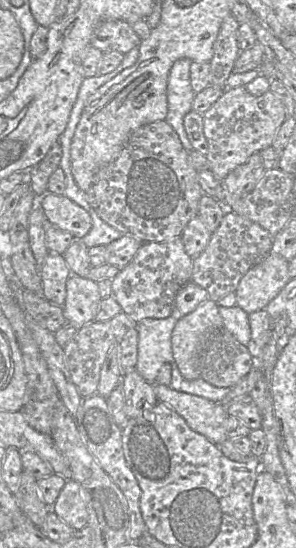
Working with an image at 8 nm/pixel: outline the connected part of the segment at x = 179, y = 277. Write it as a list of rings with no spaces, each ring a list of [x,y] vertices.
[[[180,237],[162,242],[143,242],[134,258],[110,281],[111,296],[121,306],[122,313],[132,320],[164,319],[171,315],[179,291],[191,281],[193,258],[185,251]]]

